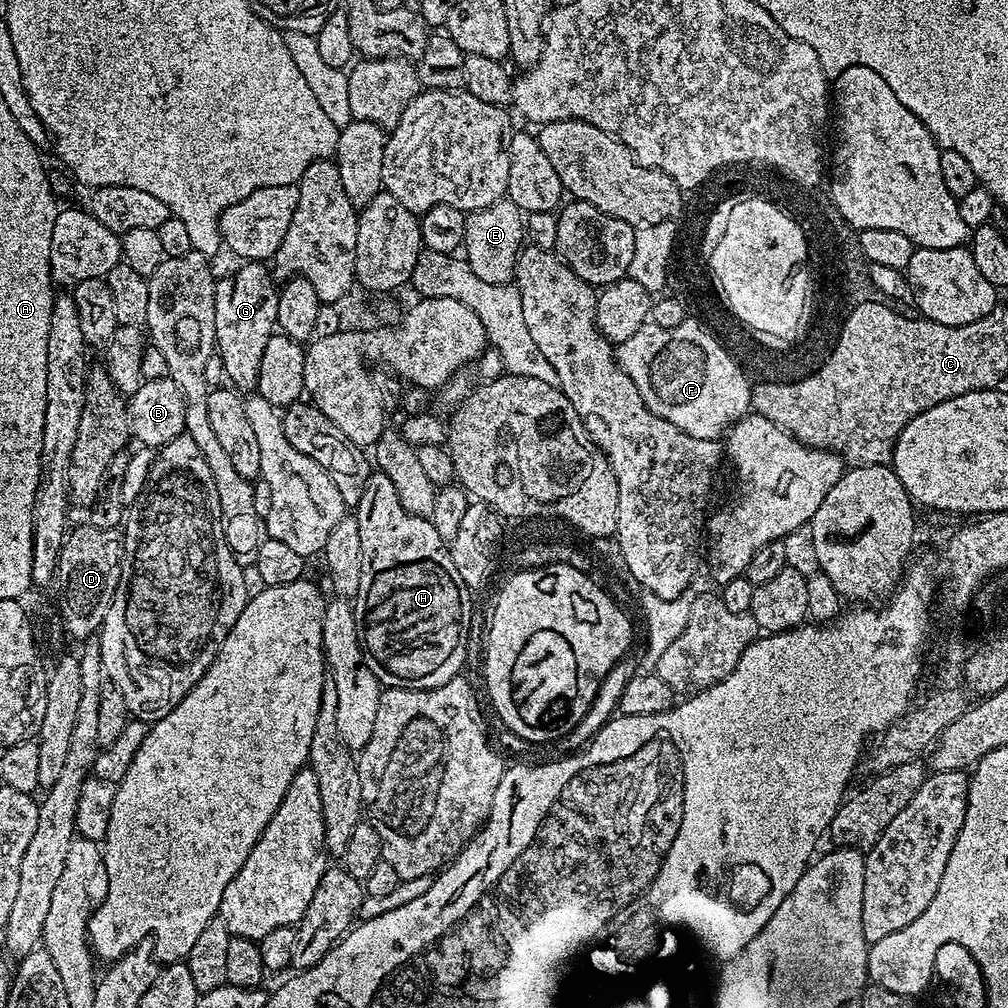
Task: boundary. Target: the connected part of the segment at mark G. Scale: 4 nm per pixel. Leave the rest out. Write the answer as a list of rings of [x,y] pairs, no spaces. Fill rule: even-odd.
[[[244,262],[239,265],[233,276],[217,279],[214,294],[215,329],[217,331],[216,352],[219,353],[224,367],[224,376],[237,389],[255,389],[256,380],[262,366],[262,354],[266,342],[277,331],[278,314],[277,281],[264,262]],[[269,272],[269,273],[268,273]],[[273,280],[273,281],[272,281]]]

